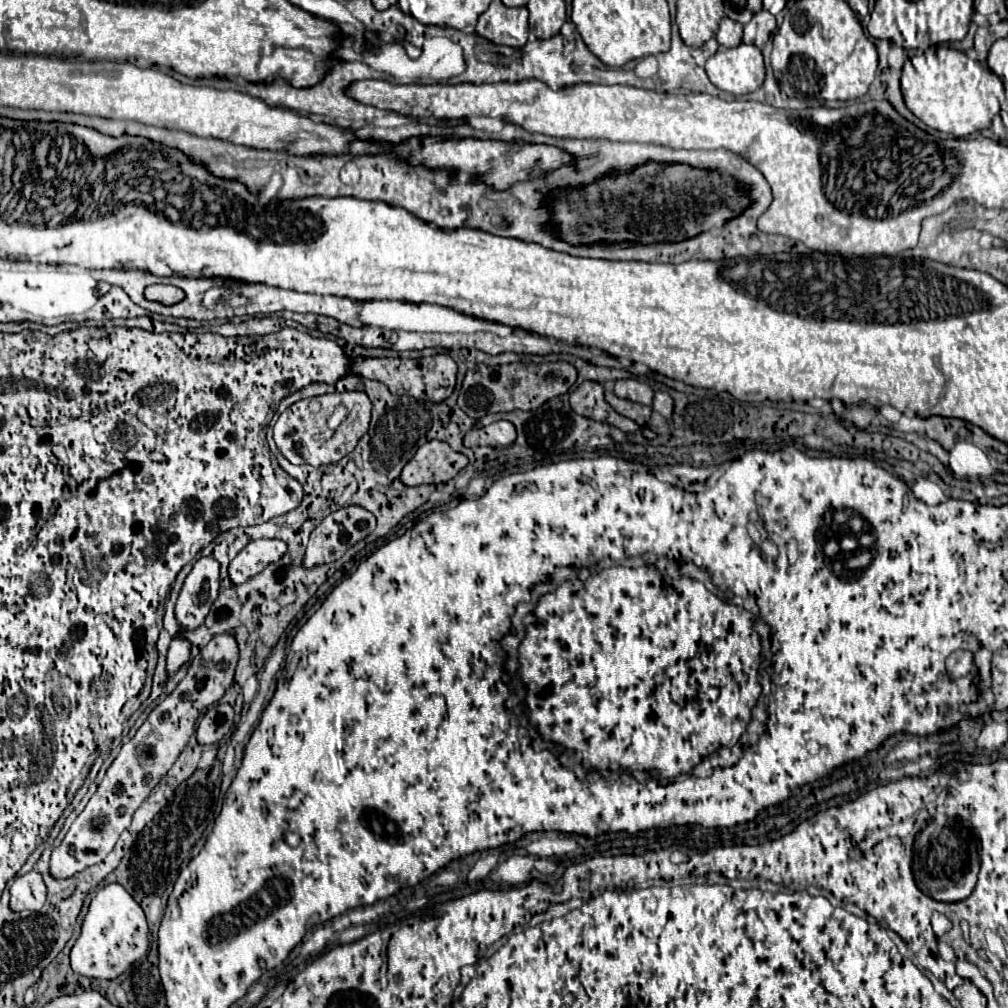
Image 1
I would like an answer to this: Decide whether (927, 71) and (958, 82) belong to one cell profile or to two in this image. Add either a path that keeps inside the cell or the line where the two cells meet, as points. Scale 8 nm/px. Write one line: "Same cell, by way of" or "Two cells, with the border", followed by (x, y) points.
Same cell, by way of (941, 69)

